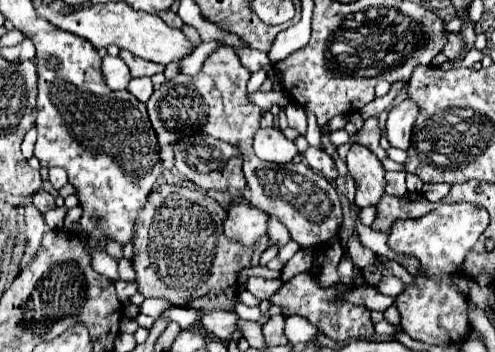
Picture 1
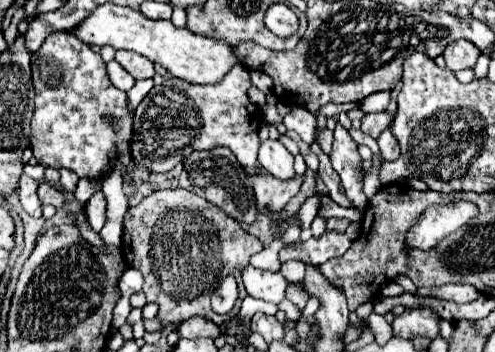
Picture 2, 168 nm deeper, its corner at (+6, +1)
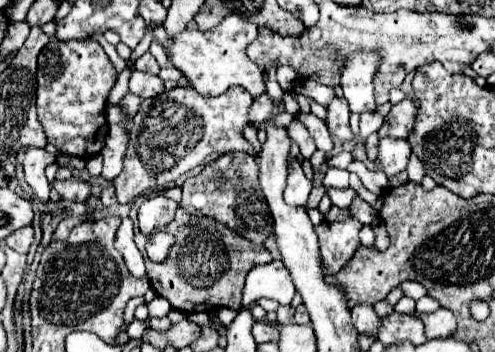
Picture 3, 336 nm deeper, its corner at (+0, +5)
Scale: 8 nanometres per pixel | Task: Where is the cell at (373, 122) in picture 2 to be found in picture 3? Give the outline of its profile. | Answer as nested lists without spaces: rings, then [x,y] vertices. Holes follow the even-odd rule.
[[[405,97],[401,103],[393,105],[389,115],[385,117],[383,127],[379,129],[379,137],[391,135],[397,139],[407,139],[415,125],[415,113],[417,113],[415,101],[411,97]]]

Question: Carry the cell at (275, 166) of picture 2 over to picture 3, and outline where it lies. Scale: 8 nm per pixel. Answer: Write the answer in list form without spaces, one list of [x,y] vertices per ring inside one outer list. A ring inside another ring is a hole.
[[[289,159],[289,177],[287,177],[287,187],[283,191],[283,197],[287,205],[291,207],[305,207],[309,193],[311,193],[311,181],[305,177],[301,165],[297,159]]]

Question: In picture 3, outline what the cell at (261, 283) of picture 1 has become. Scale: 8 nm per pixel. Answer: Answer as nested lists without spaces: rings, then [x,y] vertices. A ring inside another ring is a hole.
[[[273,261],[249,271],[241,305],[247,307],[261,297],[273,299],[281,305],[291,305],[293,295],[295,285],[291,281],[291,273],[287,273],[287,267],[281,261]]]

